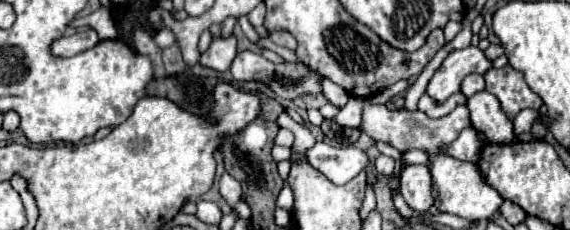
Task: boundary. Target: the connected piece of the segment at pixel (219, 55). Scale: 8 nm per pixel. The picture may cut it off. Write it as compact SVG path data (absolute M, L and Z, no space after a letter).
M216 37L210 43L208 51L202 53L200 65L214 69L214 71L228 71L234 57L236 57L236 39L234 37L228 37L228 39Z

